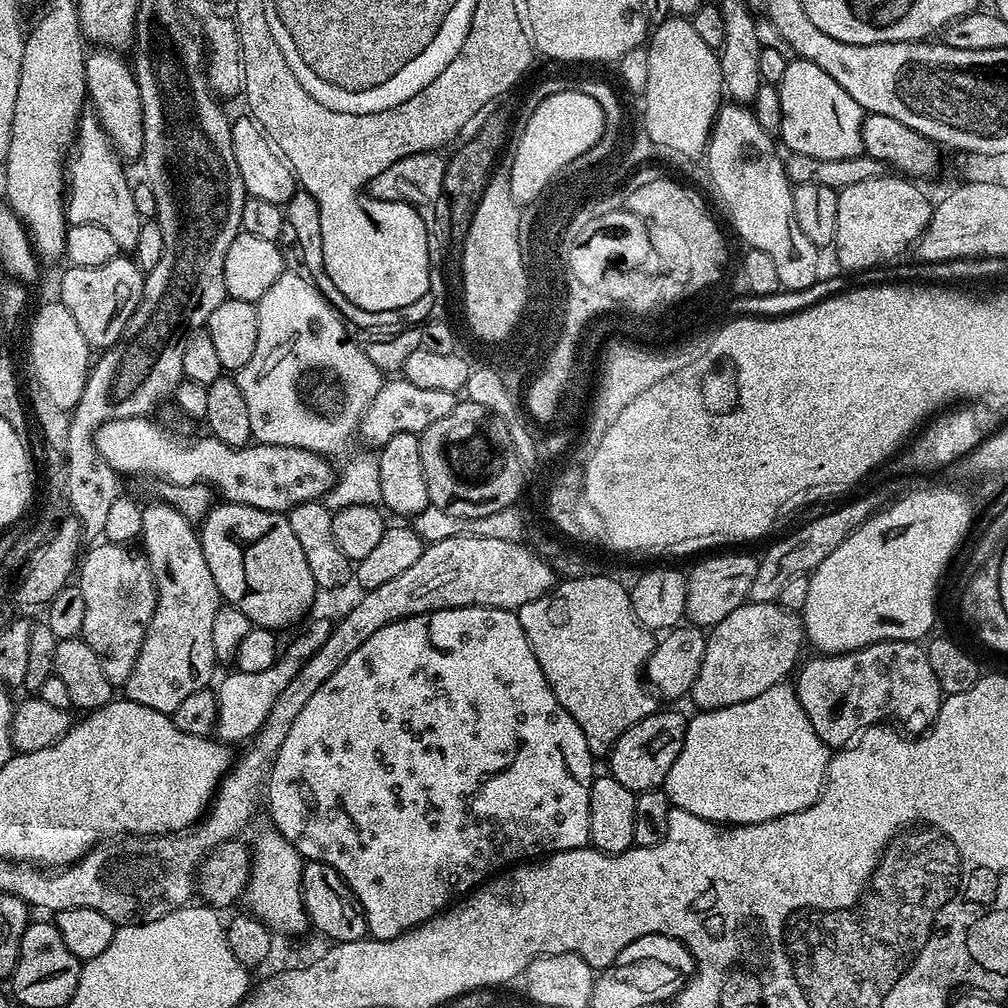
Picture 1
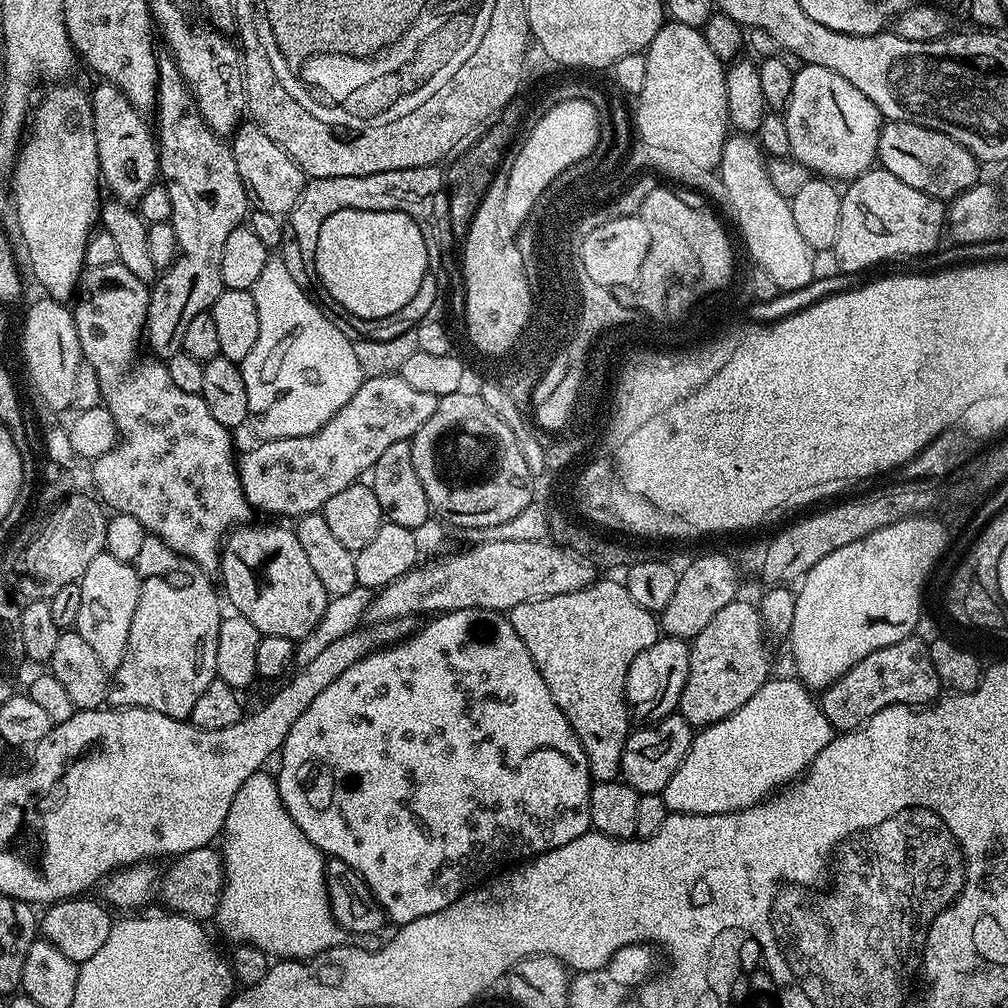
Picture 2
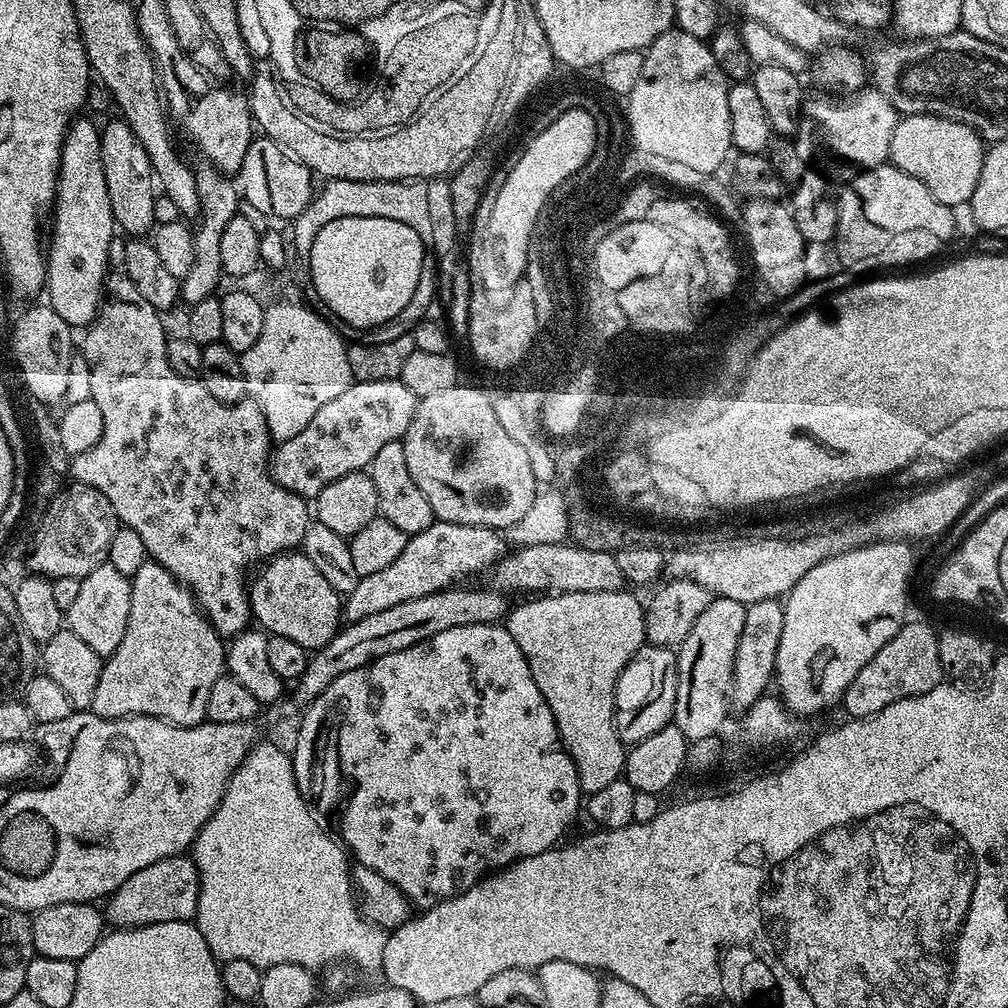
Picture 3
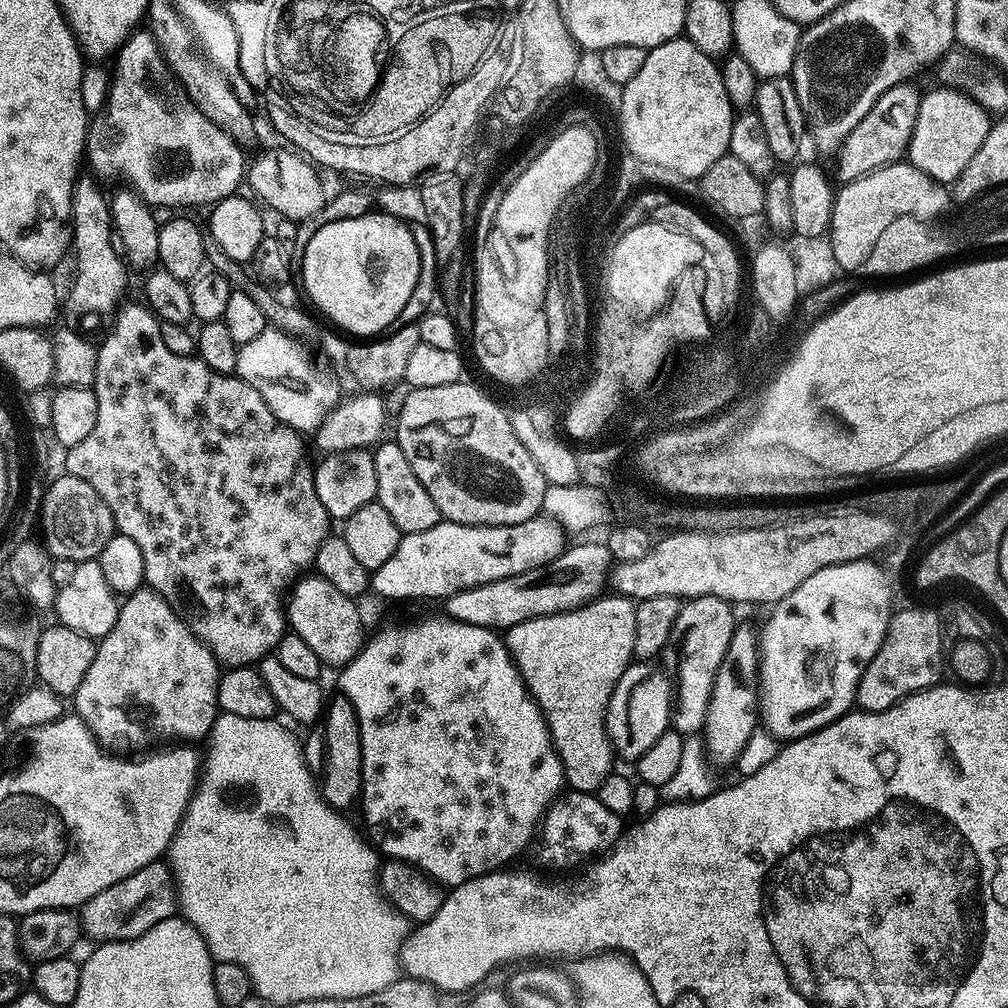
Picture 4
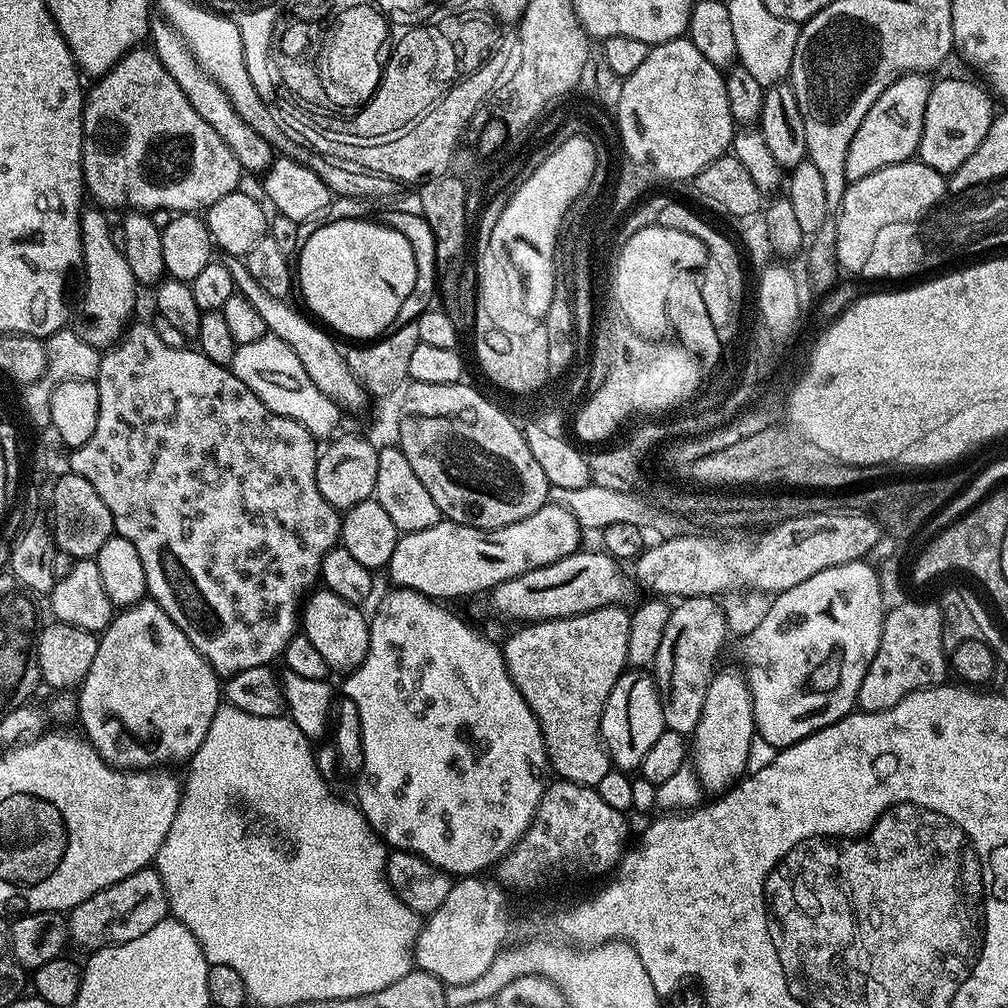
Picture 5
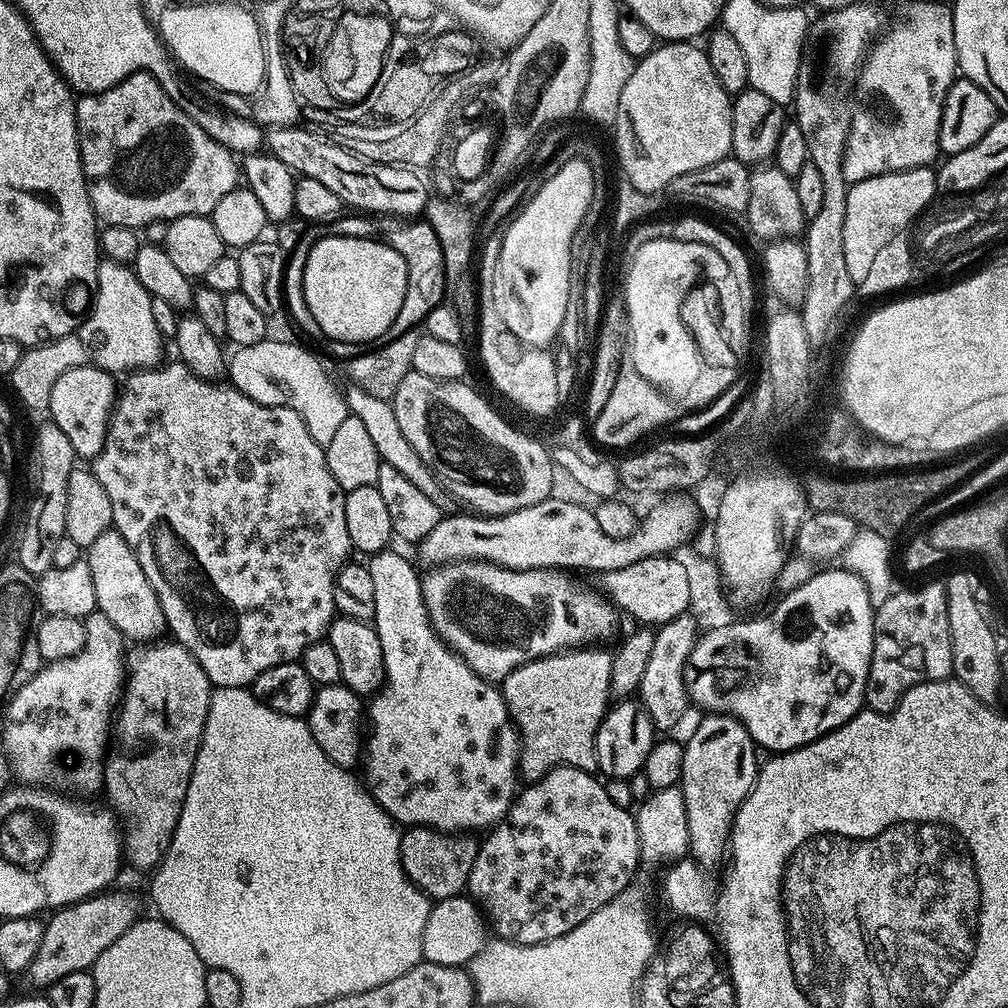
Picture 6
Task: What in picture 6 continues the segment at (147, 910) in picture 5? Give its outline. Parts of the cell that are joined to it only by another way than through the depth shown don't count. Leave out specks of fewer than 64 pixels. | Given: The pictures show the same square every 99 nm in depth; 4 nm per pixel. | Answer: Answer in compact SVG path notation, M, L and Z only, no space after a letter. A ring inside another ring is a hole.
M105 890L95 896L79 900L77 904L68 904L65 908L53 911L47 917L44 926L42 946L34 958L30 977L36 984L47 986L58 978L75 972L87 972L98 962L102 950L114 946L130 926L141 919L140 900L132 892L112 892Z

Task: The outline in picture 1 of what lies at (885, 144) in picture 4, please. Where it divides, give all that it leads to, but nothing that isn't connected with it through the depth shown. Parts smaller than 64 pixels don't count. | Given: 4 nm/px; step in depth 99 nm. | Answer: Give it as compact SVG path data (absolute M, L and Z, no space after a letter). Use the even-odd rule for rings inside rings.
M794 59L789 60L788 65L786 66L786 74L782 74L782 78L779 82L779 90L780 90L780 97L782 98L782 122L780 123L780 131L778 133L779 139L782 141L784 139L784 144L788 147L787 151L789 153L797 152L798 154L806 154L810 158L822 158L823 160L838 160L840 158L854 158L855 156L861 155L863 153L864 147L862 146L862 128L864 126L864 118L865 118L865 111L864 109L858 106L858 102L854 102L854 98L850 98L850 94L846 94L846 90L842 90L842 86L838 86L838 82L834 82L834 78L830 78L830 74L826 74L826 70L822 70L819 66L814 66L814 62L810 62L809 60L802 60L802 59Z

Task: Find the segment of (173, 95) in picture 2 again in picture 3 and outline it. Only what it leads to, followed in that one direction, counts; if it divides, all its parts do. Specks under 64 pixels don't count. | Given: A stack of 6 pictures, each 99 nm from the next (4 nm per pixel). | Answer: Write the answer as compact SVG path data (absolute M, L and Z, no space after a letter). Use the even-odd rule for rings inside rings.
M211 166L195 169L197 192L200 195L201 208L198 223L194 228L194 264L190 266L190 274L182 277L182 300L185 305L197 304L202 298L213 295L217 291L222 275L222 230L226 230L226 222L238 214L238 188L232 184L227 175L220 169Z

